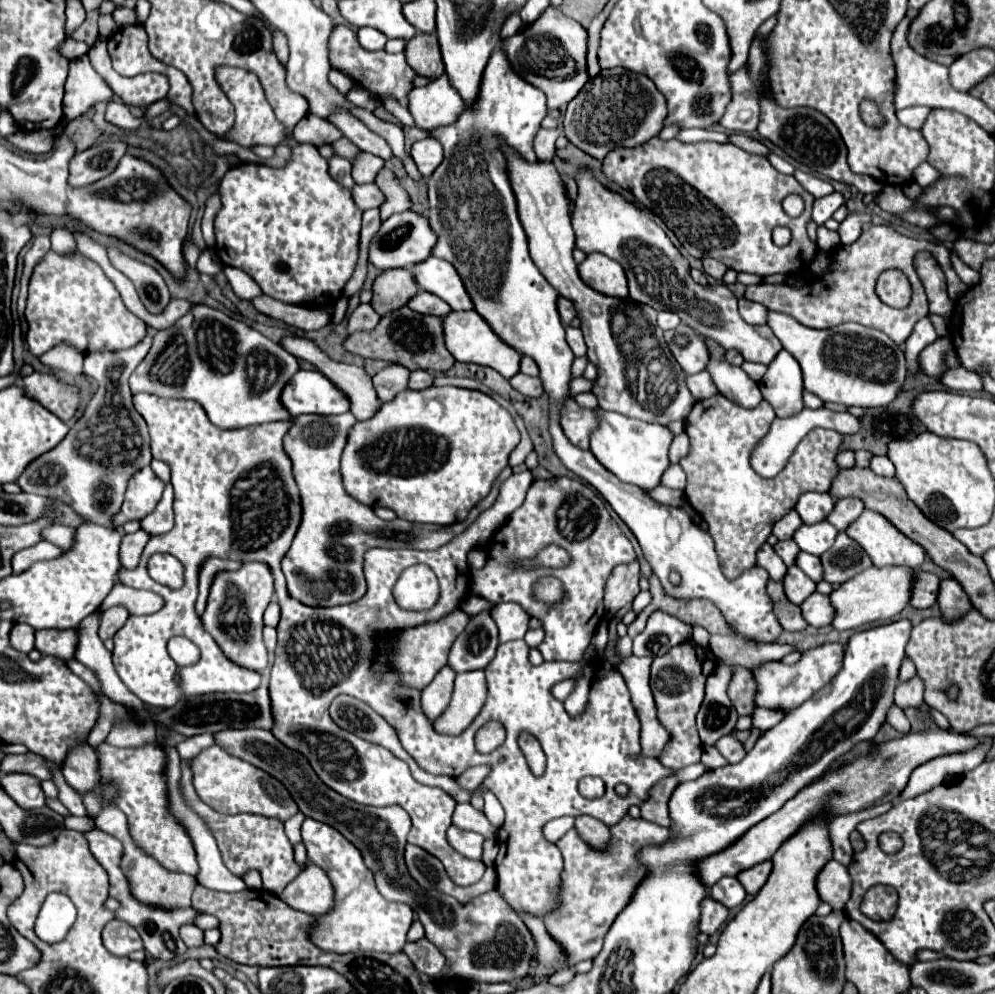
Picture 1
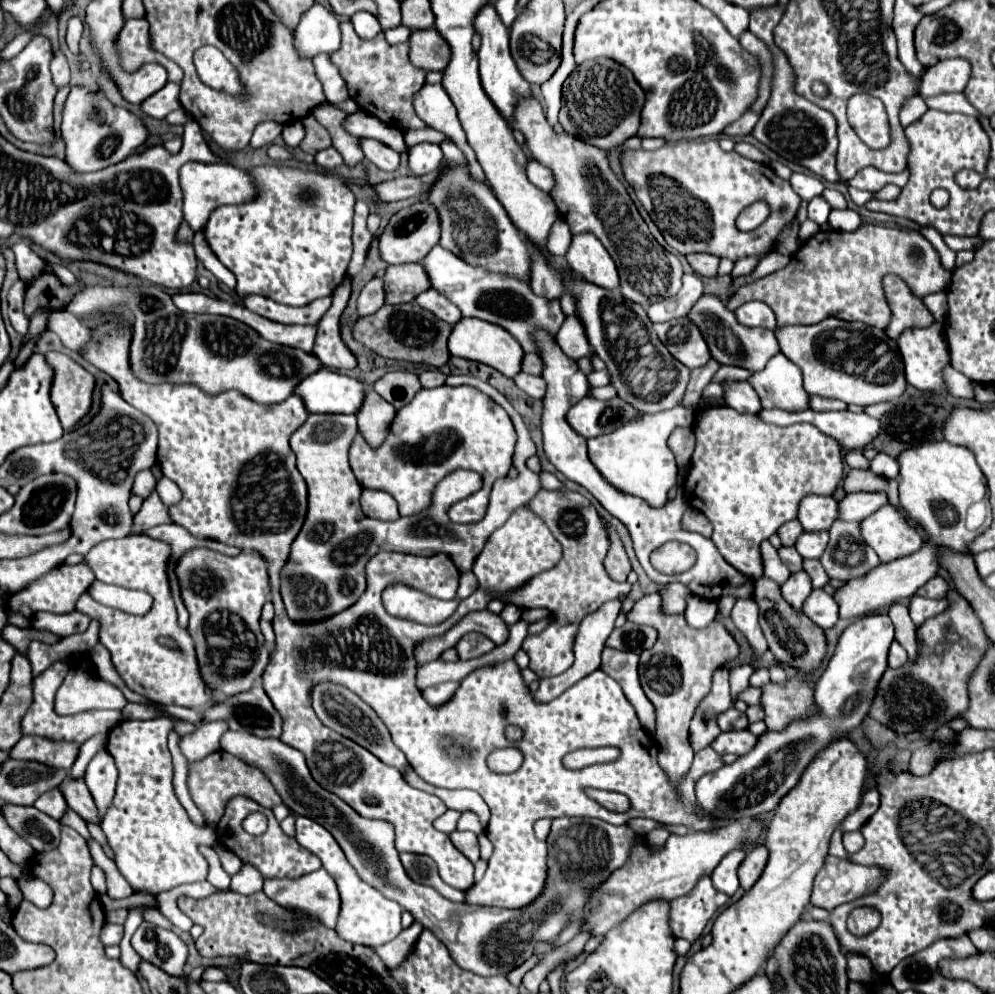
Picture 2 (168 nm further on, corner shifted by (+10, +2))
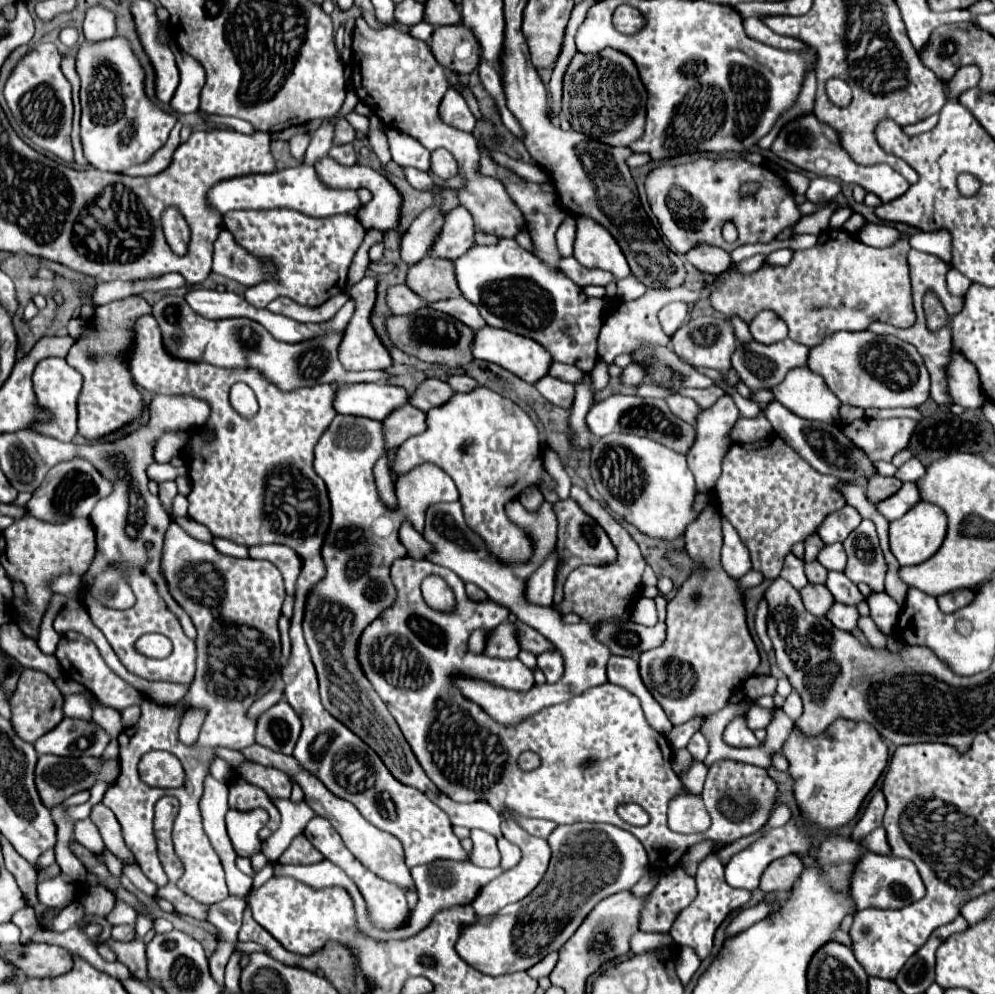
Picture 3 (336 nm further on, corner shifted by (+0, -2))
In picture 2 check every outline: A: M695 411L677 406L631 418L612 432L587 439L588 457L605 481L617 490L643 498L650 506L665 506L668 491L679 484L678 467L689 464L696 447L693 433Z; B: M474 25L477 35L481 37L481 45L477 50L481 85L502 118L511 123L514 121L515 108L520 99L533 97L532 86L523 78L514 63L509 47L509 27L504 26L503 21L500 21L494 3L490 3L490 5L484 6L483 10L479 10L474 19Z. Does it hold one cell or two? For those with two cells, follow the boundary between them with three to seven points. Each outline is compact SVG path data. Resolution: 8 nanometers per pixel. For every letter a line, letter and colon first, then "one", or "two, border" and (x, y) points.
A: two, border (692, 427), (677, 426), (666, 440), (667, 447), (673, 453), (674, 462), (677, 467)
B: one

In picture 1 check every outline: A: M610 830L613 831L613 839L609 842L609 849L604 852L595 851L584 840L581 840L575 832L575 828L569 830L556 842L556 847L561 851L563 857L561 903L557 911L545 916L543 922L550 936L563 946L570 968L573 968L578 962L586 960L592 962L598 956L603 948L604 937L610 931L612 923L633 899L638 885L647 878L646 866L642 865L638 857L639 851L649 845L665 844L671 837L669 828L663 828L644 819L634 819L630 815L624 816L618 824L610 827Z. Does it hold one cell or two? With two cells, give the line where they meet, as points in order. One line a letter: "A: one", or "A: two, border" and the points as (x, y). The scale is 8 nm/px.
A: one

